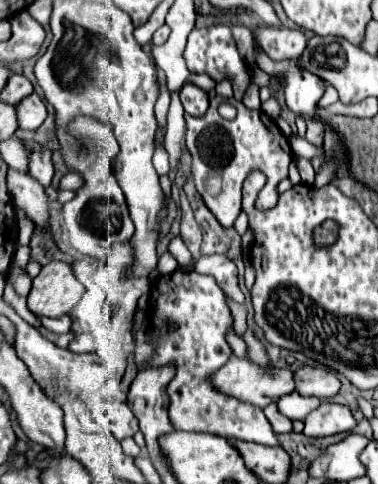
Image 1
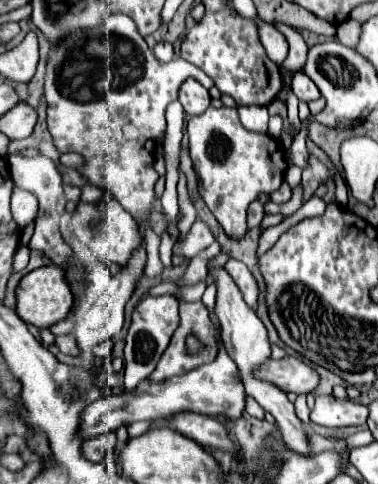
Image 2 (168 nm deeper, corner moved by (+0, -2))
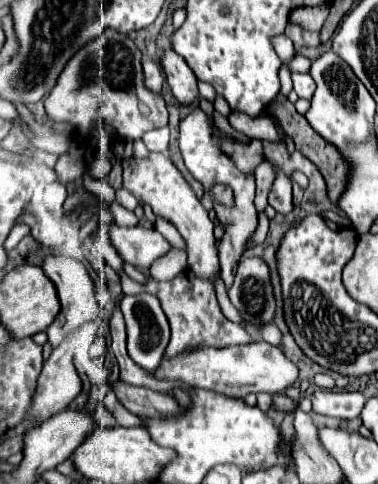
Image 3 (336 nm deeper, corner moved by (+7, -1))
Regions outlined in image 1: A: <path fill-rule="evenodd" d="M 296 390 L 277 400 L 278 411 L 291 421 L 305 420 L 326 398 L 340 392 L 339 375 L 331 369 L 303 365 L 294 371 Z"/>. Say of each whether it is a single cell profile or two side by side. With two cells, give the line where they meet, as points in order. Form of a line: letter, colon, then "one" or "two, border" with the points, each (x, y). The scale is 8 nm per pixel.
A: two, border (295, 390), (302, 395), (315, 396), (321, 400)

